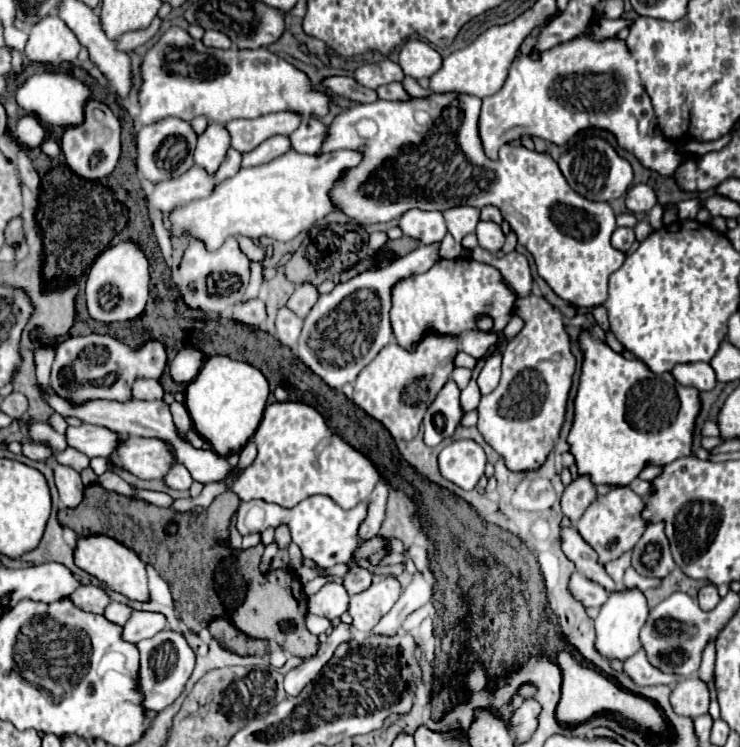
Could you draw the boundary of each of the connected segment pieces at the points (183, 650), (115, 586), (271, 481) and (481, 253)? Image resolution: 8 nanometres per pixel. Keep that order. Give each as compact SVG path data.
M160 631L154 637L138 643L140 653L140 671L138 671L138 689L142 693L142 707L152 711L162 711L172 705L172 701L182 693L190 673L194 671L194 653L186 645L184 637L176 631Z
M82 537L78 539L78 553L74 553L74 563L88 575L96 577L100 583L108 585L110 591L122 593L124 597L140 603L150 601L146 565L134 551L118 545L118 541L110 541L110 537Z
M276 401L276 403L268 405L264 411L264 419L252 439L258 445L258 457L250 467L246 467L240 473L238 481L228 489L228 491L234 491L242 501L264 499L270 503L290 507L310 495L328 495L342 509L352 509L354 505L358 505L360 501L366 501L370 497L370 493L380 477L378 471L374 469L374 465L370 465L370 461L366 461L366 457L362 457L362 453L354 453L354 449L350 449L350 445L346 445L346 441L342 441L342 437L334 437L334 433L330 433L330 429L326 427L324 417L316 409L312 409L310 405L304 405L304 403L292 403L292 401L278 403Z
M478 246L471 251L471 257L478 262L496 267L502 273L502 277L510 283L510 287L516 291L516 297L532 295L534 281L532 281L531 269L528 267L528 259L524 255L512 253L499 258Z

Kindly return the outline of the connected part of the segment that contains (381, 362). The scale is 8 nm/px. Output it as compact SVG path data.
M426 337L414 353L402 349L398 343L386 345L386 349L382 349L382 353L360 371L354 381L352 401L380 421L394 439L414 439L430 401L434 401L454 369L452 361L456 347L458 341L442 341L442 337Z

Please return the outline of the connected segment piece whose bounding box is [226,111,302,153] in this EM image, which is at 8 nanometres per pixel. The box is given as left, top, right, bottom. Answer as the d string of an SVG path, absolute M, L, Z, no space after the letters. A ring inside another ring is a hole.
M280 111L256 119L234 119L226 123L226 131L230 133L230 145L236 151L246 153L258 147L268 137L290 135L300 125L300 121L302 121L300 113Z

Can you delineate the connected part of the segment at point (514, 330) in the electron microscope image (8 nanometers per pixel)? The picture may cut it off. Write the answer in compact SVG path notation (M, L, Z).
M513 315L513 317L503 330L506 338L505 345L522 330L523 326L523 320L517 315Z

